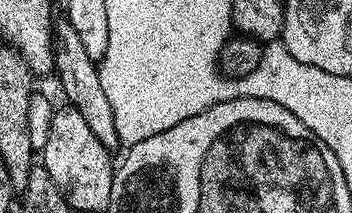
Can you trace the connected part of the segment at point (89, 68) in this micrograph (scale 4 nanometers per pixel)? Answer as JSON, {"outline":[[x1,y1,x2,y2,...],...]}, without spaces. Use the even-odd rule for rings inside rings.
{"outline":[[60,19,54,25,54,48,56,51,56,67,54,77,60,80,60,89,71,108,82,115,82,119,90,126,90,131,98,138,98,143,109,151,116,151,121,148,118,139,118,127,114,127,114,111,110,108,110,102,106,100,106,91,102,91,102,79,97,62,86,55,82,43,78,40,78,34,74,27,70,27,67,19]]}

